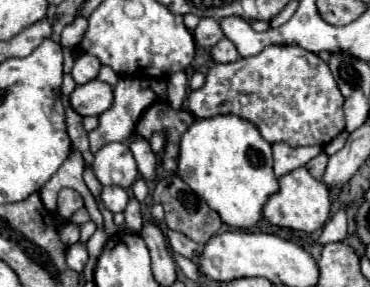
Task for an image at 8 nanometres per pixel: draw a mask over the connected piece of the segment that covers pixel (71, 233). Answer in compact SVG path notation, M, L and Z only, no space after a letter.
M69 222L69 224L65 224L65 226L61 228L61 240L63 240L67 246L71 246L71 244L79 242L79 232L81 232L81 226Z

